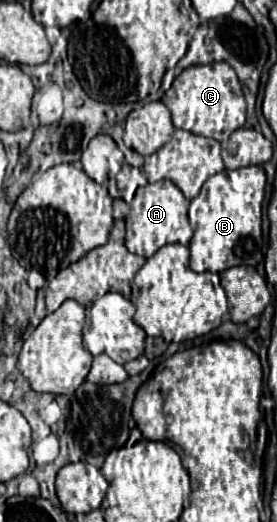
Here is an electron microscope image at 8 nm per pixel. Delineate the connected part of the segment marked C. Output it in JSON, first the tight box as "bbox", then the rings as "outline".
{"bbox":[162,61,246,141],"outline":[[[224,61],[192,65],[184,69],[174,79],[172,87],[164,93],[162,103],[170,109],[176,129],[184,129],[202,137],[212,137],[216,141],[228,139],[230,133],[240,129],[246,121],[246,101],[242,95],[240,81],[234,69]]]}

